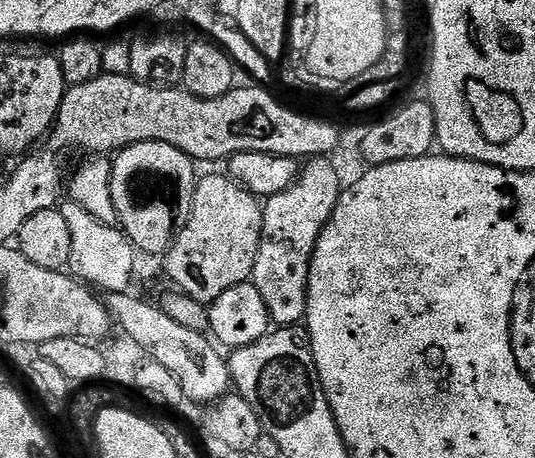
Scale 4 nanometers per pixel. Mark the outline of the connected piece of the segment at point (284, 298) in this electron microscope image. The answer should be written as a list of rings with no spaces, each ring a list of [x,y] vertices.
[[[318,156],[302,167],[291,188],[264,199],[265,224],[261,233],[261,251],[255,260],[251,283],[263,296],[270,323],[274,327],[293,328],[304,323],[315,246],[331,220],[344,188],[332,159]]]

